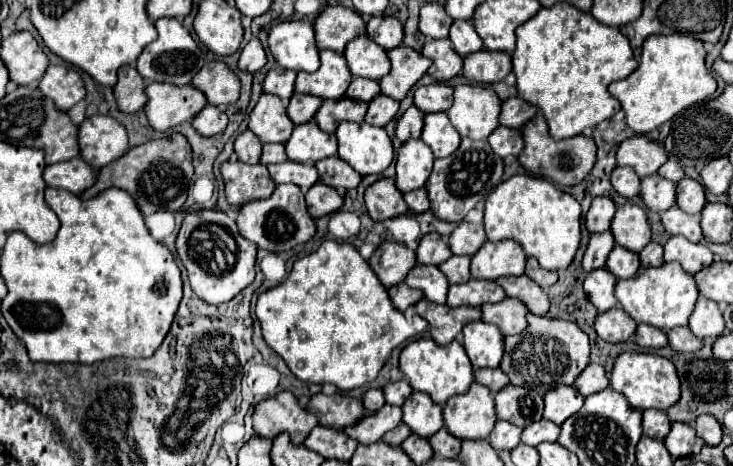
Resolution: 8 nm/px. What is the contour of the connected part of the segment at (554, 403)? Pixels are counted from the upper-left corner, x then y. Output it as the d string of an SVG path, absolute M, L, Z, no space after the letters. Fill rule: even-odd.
M556 386L544 396L544 418L562 424L584 406L584 396L574 386Z

